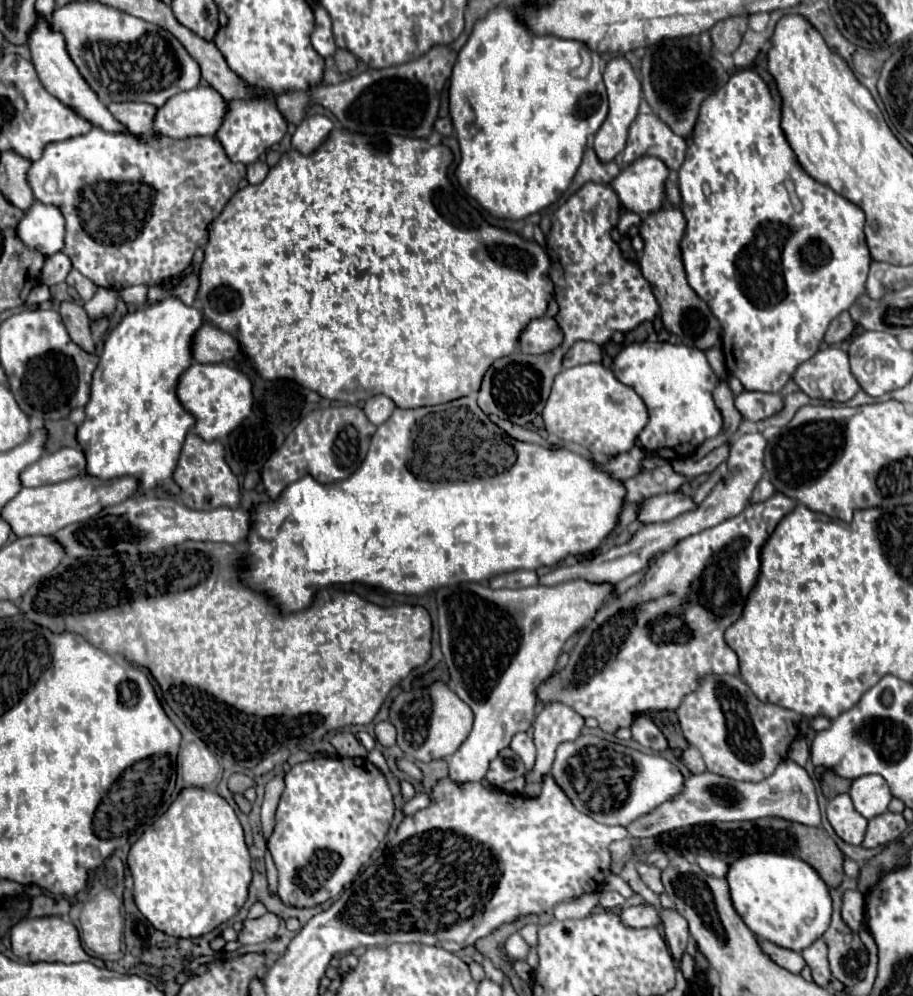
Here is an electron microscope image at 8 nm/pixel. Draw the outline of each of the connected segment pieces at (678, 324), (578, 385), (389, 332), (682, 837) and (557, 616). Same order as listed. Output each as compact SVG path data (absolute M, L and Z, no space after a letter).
M661 208L643 218L639 226L639 234L645 242L641 256L641 272L645 280L651 284L651 290L659 302L665 330L679 336L685 346L707 350L709 346L721 346L721 324L711 314L709 306L687 284L679 250L683 232L685 232L685 218L681 216L679 208Z
M583 364L555 376L551 396L543 408L545 430L563 444L581 446L593 454L623 454L635 446L649 416L637 392L621 384L603 364Z
M335 128L327 142L311 156L303 156L297 150L285 152L261 184L239 190L209 226L209 244L205 246L205 260L199 272L199 300L205 318L239 340L241 352L253 360L261 378L295 380L329 400L357 404L369 396L385 394L399 408L421 408L475 394L493 360L513 354L519 348L519 338L527 324L547 314L547 306L553 300L553 282L549 278L549 256L545 250L535 240L525 240L515 232L485 222L477 206L469 204L471 198L459 192L447 178L451 162L453 154L443 144L431 146L427 140L395 134L363 136L343 128Z
M761 818L753 822L711 822L711 824L697 824L687 828L677 828L673 832L661 834L657 838L625 838L611 844L611 872L619 874L627 860L633 858L633 850L649 852L649 850L663 850L663 852L677 852L683 854L689 860L695 860L699 854L713 854L723 856L723 862L733 864L733 860L739 860L741 856L753 854L753 852L775 852L775 854L789 854L795 858L805 860L809 866L813 866L819 876L827 882L827 886L839 886L843 880L843 854L837 848L837 844L831 840L831 836L823 828L811 828L797 822L789 822L783 818Z
M571 580L557 586L533 586L517 590L493 590L479 582L467 582L451 588L437 590L437 612L439 612L439 638L443 660L449 666L453 692L475 714L473 730L461 748L447 760L449 762L449 780L455 784L479 782L485 778L489 762L509 746L511 738L517 732L525 732L535 716L537 688L547 676L553 674L557 666L557 656L563 644L579 632L599 608L605 606L611 596L609 584L589 584L585 580Z

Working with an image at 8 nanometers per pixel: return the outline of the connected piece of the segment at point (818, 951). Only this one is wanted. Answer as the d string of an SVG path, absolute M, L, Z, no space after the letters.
M817 940L813 946L809 946L805 952L803 952L803 958L805 962L811 966L813 960L815 962L827 962L827 948L825 948L825 940Z

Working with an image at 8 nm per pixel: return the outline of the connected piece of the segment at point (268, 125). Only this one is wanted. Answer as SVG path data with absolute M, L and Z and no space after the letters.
M231 100L229 102L229 112L225 116L223 126L217 132L217 138L223 144L231 162L253 164L253 162L259 160L261 154L267 152L267 148L271 148L273 144L279 144L285 134L287 134L287 122L279 114L279 110L273 106L273 102Z

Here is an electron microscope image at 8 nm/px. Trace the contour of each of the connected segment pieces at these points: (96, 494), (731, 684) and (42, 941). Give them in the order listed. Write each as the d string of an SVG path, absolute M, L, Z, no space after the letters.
M81 474L73 480L65 480L59 484L47 484L41 488L23 488L9 504L3 508L3 518L11 524L13 534L19 538L35 536L35 534L53 534L69 524L89 520L101 508L121 504L127 498L139 492L139 480L133 476L121 476L113 480L101 480L91 474Z
M729 674L705 676L701 680L699 690L685 696L685 700L681 702L677 710L677 716L679 716L679 724L687 742L701 750L707 770L713 774L737 780L737 782L761 782L769 778L779 766L779 762L787 758L789 744L797 736L799 722L801 722L801 716L793 710L759 702L739 676L729 676Z
M43 916L43 918L23 918L11 928L11 948L13 954L23 962L63 962L75 964L85 962L89 956L83 952L77 928L71 922L65 922L61 916Z

